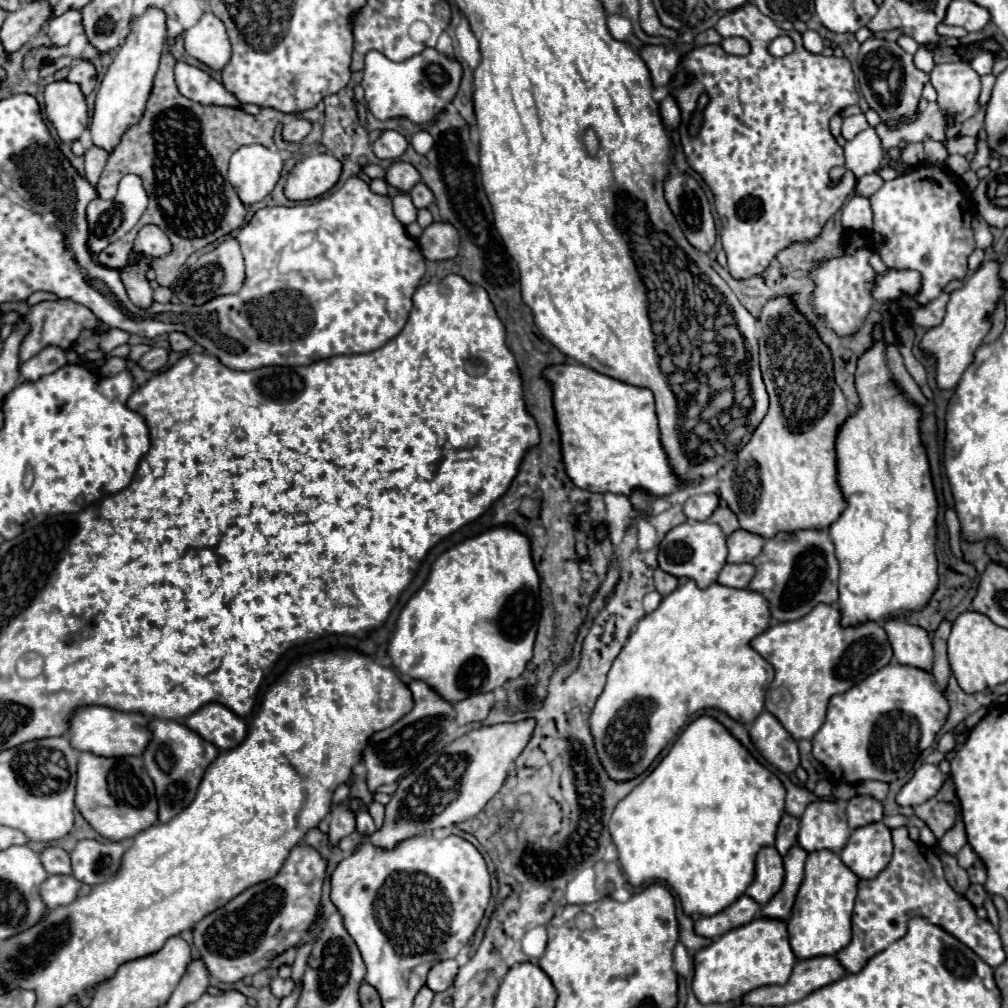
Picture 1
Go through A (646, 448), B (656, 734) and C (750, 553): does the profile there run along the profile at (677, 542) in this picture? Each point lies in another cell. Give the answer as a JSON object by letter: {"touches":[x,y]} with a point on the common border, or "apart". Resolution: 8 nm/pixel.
{"A":"apart","B":{"touches":[699,586]},"C":{"touches":[727,549]}}

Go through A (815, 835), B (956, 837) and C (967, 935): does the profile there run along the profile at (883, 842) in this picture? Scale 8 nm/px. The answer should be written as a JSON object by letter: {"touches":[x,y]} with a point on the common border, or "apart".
{"A":{"touches":[847,841]},"B":"apart","C":{"touches":[889,860]}}

